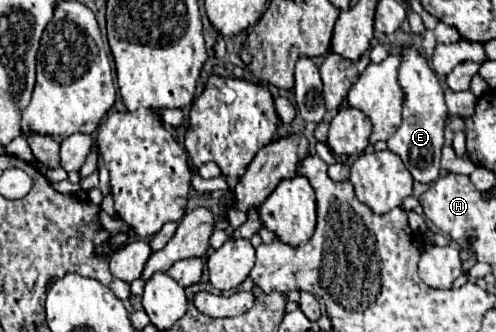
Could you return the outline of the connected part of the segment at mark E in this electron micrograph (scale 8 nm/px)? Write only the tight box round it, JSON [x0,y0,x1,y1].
[388,46,446,184]

